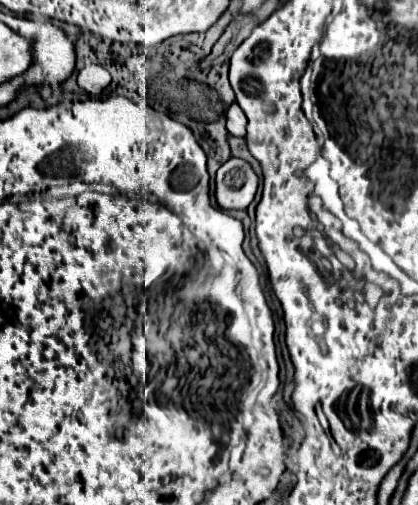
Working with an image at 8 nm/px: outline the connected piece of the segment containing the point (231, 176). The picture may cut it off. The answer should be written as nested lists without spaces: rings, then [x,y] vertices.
[[[230,158],[216,174],[216,200],[224,210],[246,210],[256,188],[258,176],[242,158]]]

